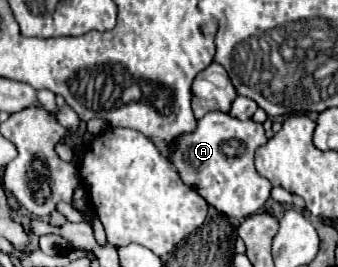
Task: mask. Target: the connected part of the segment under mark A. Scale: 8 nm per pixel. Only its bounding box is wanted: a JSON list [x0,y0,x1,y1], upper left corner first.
[169,111,271,217]

